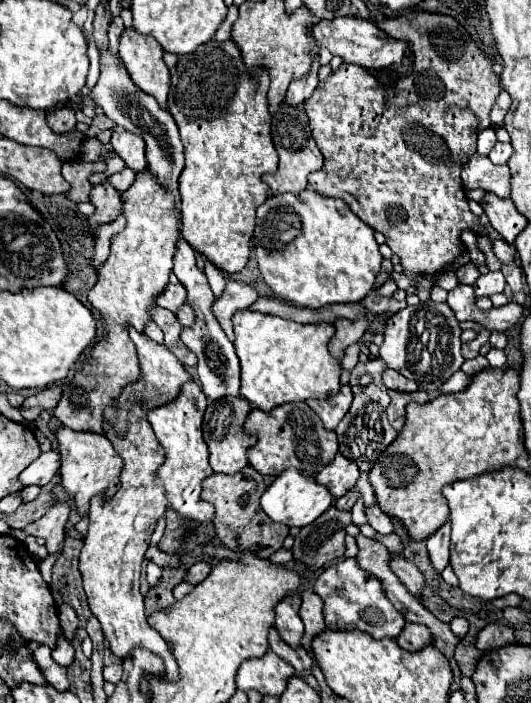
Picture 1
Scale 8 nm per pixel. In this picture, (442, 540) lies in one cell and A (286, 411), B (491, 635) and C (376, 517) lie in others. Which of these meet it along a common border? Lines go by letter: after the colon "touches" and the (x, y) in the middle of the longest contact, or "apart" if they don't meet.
A: apart
B: apart
C: apart

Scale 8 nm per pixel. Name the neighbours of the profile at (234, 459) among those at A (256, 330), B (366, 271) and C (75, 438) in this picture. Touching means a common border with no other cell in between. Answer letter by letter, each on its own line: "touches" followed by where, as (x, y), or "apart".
A: touches (246, 399)
B: apart
C: apart

